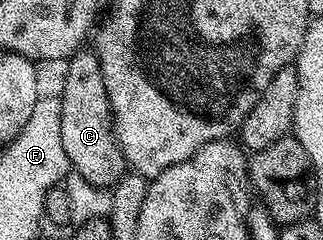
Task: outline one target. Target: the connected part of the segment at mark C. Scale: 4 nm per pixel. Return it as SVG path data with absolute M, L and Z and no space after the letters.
M83 48L69 59L68 78L61 96L60 140L64 140L64 152L68 152L70 169L98 187L112 188L127 173L126 157L118 141L114 139L114 113L110 110L108 88L104 88L104 76L100 72L97 53Z

